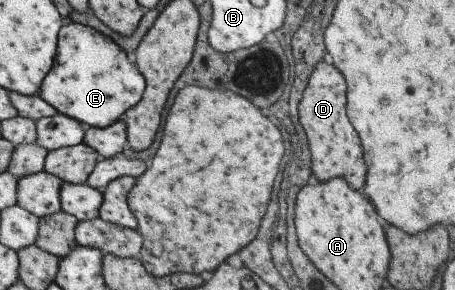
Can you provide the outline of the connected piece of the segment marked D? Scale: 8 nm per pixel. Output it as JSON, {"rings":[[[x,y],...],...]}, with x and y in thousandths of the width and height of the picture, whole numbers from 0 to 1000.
{"rings":[[[701,214],[677,272],[657,369],[655,400],[677,472],[686,541],[686,600],[705,624],[754,610],[780,659],[802,638],[802,555],[789,466],[758,397],[758,266],[732,221]]]}

